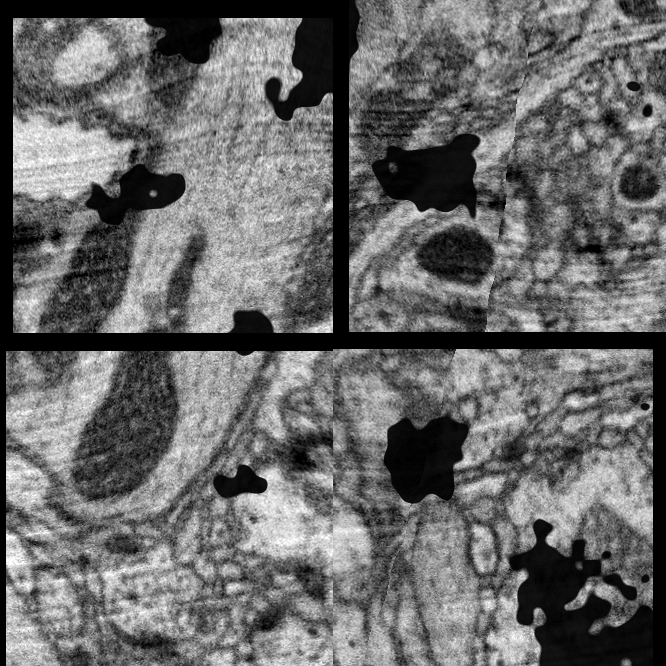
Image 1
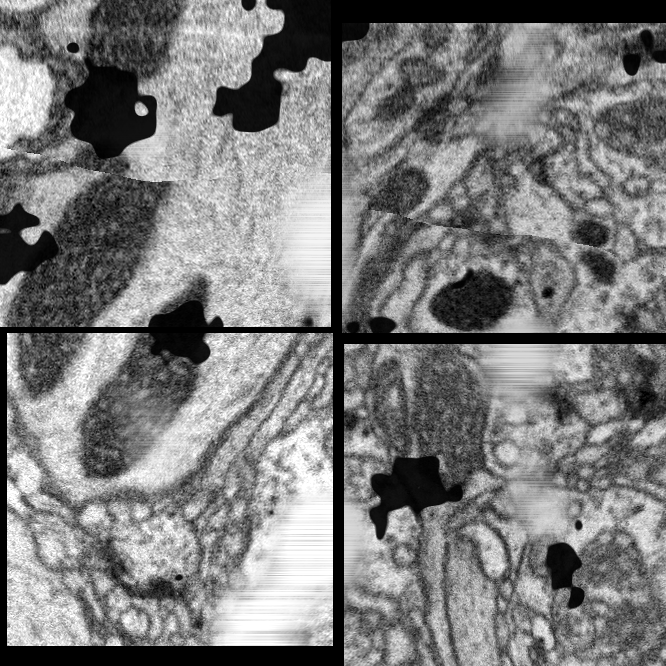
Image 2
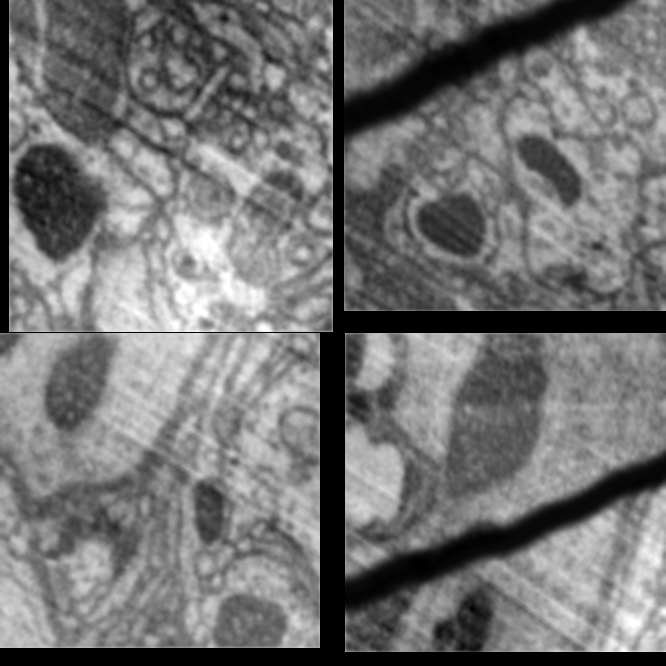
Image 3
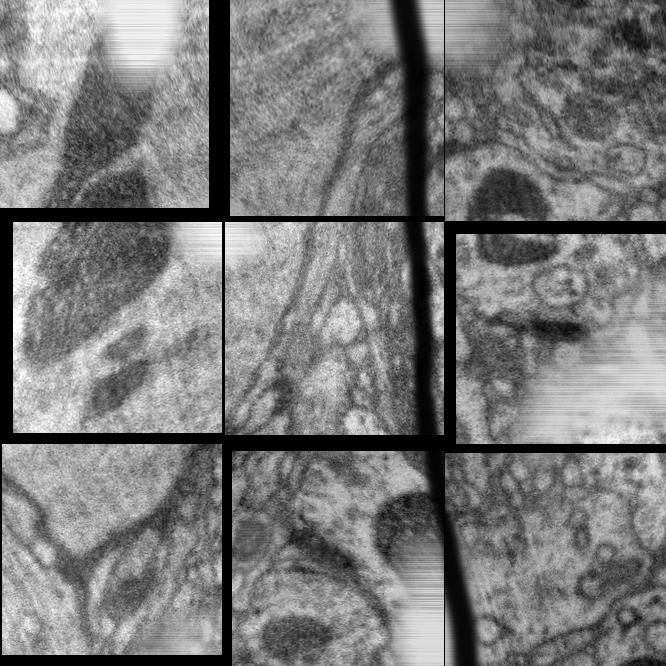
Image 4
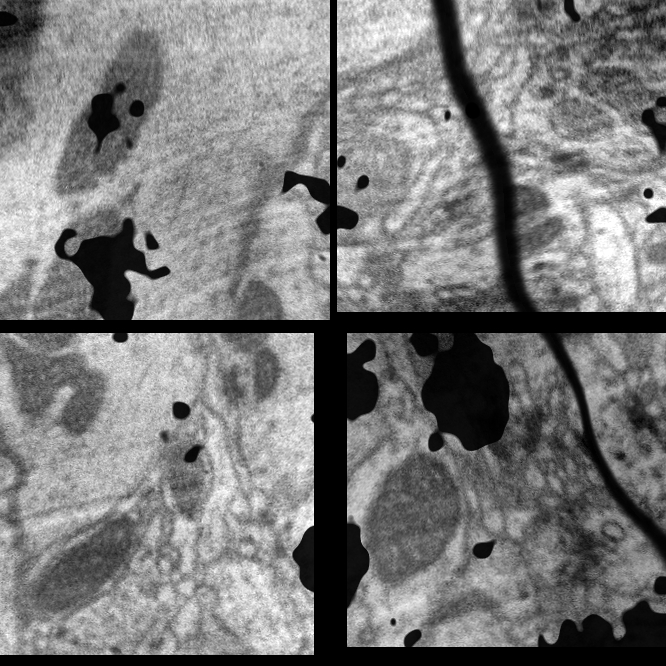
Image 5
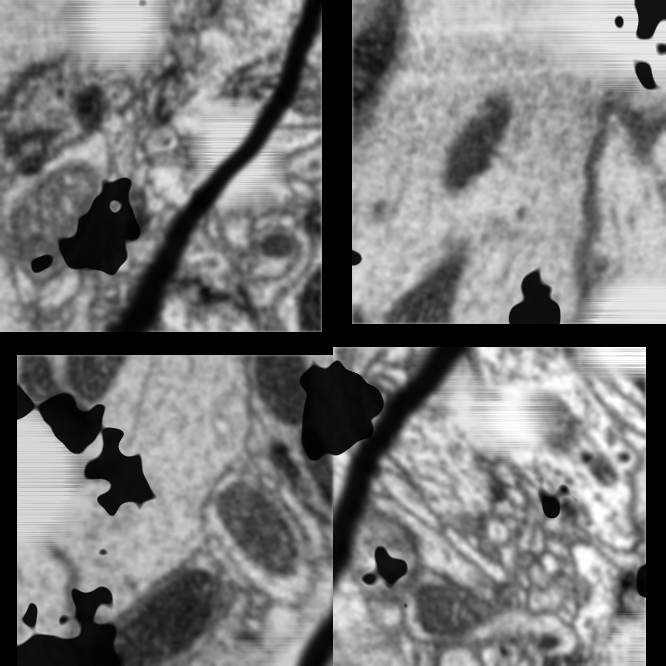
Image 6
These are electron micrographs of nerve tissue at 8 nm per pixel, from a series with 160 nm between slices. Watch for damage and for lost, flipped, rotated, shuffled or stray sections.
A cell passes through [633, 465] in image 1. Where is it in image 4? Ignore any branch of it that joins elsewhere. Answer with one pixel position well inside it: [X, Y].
[527, 575]

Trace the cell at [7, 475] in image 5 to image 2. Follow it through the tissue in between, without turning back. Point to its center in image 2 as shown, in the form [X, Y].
[61, 547]

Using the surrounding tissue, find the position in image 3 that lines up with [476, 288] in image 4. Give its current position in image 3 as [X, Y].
[507, 223]

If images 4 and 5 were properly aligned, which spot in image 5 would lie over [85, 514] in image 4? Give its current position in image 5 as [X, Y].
[74, 483]

